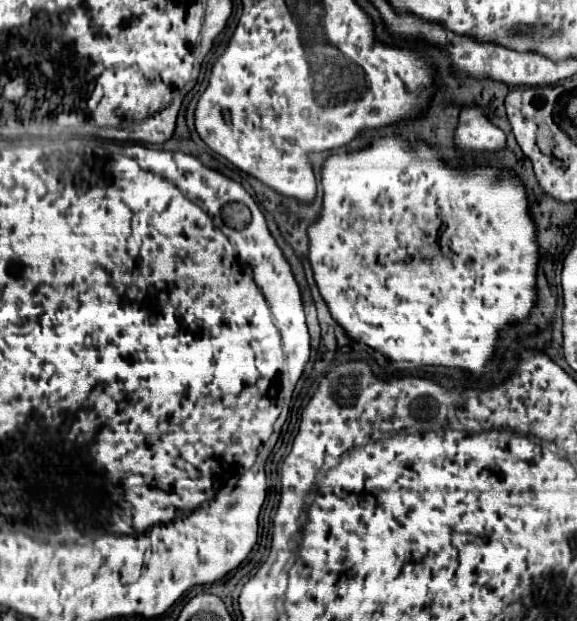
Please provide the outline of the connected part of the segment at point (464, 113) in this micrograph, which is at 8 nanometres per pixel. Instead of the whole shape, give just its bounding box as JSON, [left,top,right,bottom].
[455,107,505,151]

